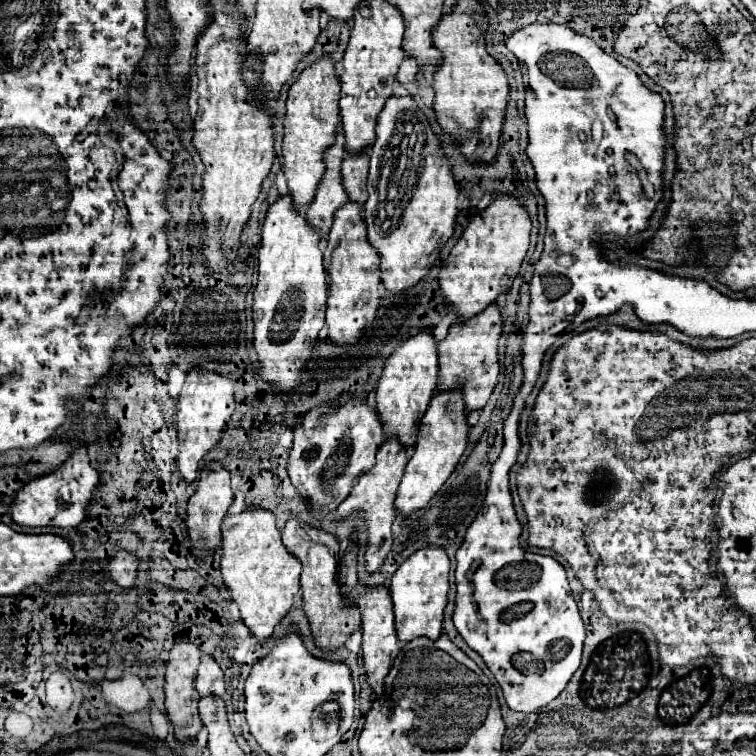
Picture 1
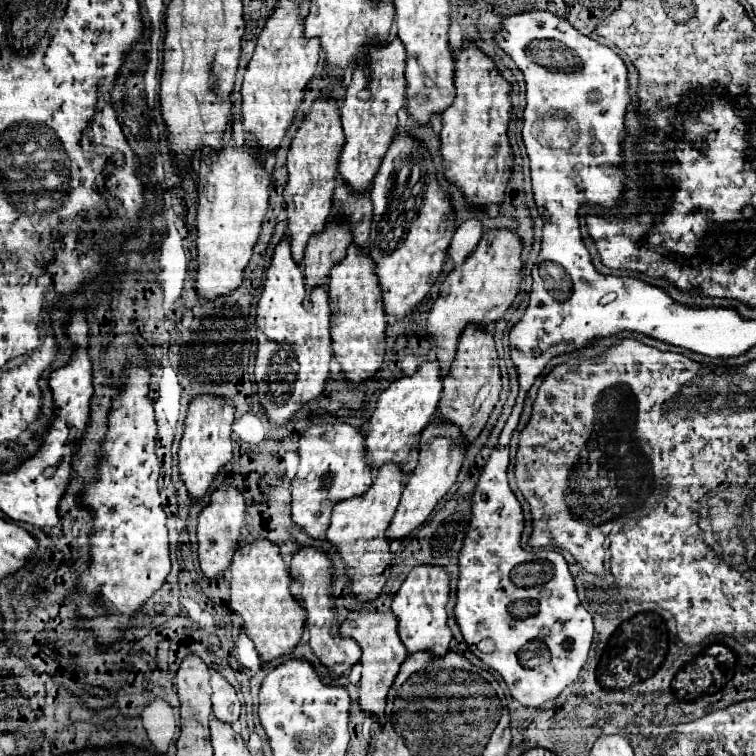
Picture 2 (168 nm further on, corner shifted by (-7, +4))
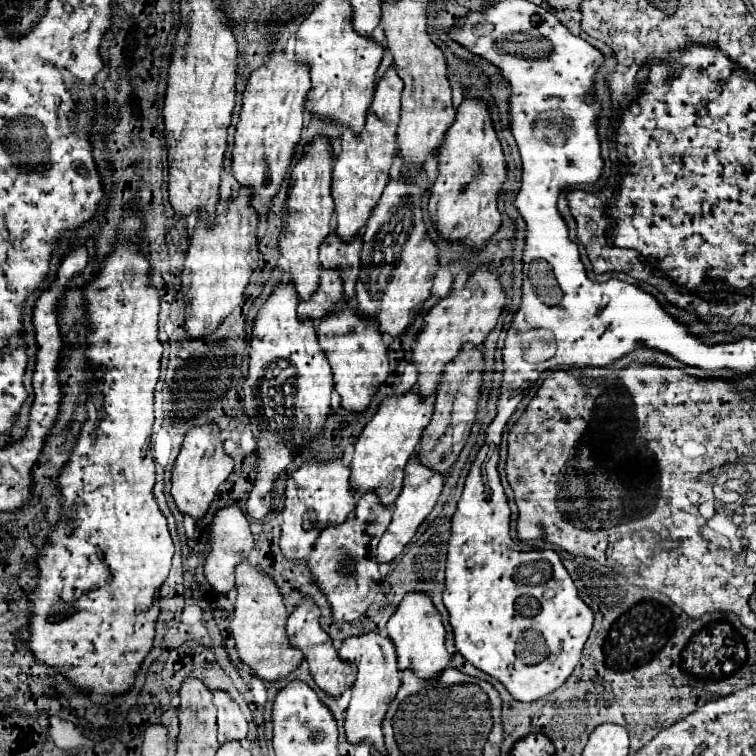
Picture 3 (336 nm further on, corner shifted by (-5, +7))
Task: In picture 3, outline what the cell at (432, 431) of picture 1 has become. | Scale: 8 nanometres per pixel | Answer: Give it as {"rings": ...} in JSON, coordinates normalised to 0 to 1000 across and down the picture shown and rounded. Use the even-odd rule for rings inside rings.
{"rings":[[[550,602],[542,604],[540,615],[534,618],[534,644],[532,644],[532,649],[529,649],[524,665],[521,665],[519,692],[513,694],[508,710],[500,718],[500,731],[497,731],[500,745],[516,745],[516,742],[521,742],[534,729],[534,724],[550,708],[556,692],[574,673],[574,668],[577,668],[577,663],[579,663],[579,657],[585,652],[585,644],[587,644],[587,628],[577,628],[566,618],[556,615],[556,610],[550,607]]]}

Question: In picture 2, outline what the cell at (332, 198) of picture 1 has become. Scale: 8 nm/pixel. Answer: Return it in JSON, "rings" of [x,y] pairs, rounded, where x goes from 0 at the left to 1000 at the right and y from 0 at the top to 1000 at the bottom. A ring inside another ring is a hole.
{"rings":[[[442,288],[431,294],[426,307],[410,312],[402,333],[402,362],[407,381],[431,376],[431,365],[437,354],[455,341],[460,323],[466,320],[466,307],[455,294],[444,294]]]}

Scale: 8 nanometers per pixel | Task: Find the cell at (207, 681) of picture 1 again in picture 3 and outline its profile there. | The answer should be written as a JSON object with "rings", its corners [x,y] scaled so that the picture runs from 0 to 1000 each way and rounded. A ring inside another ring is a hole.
{"rings":[[[283,914],[283,933],[288,940],[288,978],[291,978],[291,983],[296,983],[299,978],[320,980],[328,970],[328,954],[320,946],[317,935],[296,914]]]}

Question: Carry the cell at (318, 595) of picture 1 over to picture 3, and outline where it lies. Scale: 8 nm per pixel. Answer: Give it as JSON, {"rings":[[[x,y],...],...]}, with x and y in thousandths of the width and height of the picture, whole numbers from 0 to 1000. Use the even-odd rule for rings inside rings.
{"rings":[[[399,795],[389,811],[381,816],[381,827],[378,827],[378,840],[381,840],[381,848],[386,856],[397,858],[407,874],[407,885],[410,885],[410,893],[415,896],[418,906],[437,922],[450,922],[460,909],[468,906],[468,898],[471,898],[471,882],[460,874],[452,874],[439,853],[439,845],[434,843],[434,837],[423,829],[421,824],[421,816],[423,816],[423,806],[410,798],[410,795]]]}

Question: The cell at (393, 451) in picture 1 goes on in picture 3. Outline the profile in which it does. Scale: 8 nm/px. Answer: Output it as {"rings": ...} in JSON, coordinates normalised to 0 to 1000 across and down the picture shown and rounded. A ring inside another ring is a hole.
{"rings":[[[484,652],[474,660],[471,673],[452,694],[431,697],[418,713],[415,726],[407,734],[407,753],[413,758],[413,769],[423,776],[437,798],[439,821],[471,821],[500,787],[505,763],[500,758],[497,721],[508,708],[516,687],[519,676],[500,665],[500,655]]]}

